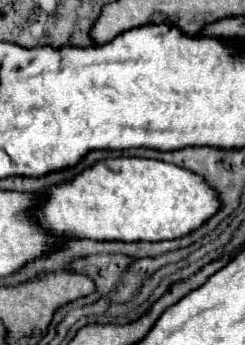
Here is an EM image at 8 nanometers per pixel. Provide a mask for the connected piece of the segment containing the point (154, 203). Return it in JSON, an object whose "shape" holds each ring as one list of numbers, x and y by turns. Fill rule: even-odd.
{"shape":[[106,158,96,162,94,166,86,168,82,174,70,178,68,182,54,184,44,190,46,204,38,208,38,216,42,216,42,224,50,224,54,232,62,232,62,236,70,236,76,240,90,238,90,240,120,240,120,242,158,242,158,240,176,240,186,236,200,224,204,224,210,214,216,212,220,206,216,192,192,172,184,168,176,168,174,164,150,160,150,158]]}

